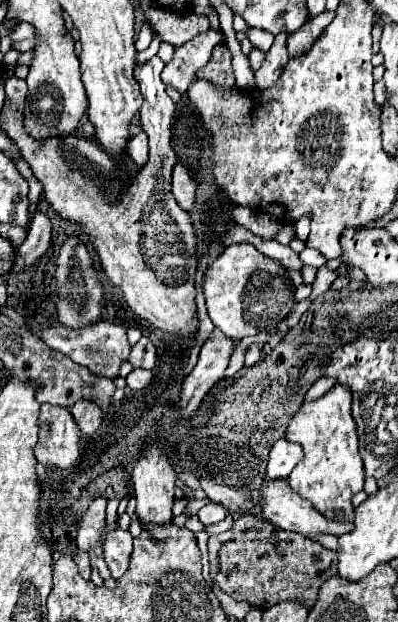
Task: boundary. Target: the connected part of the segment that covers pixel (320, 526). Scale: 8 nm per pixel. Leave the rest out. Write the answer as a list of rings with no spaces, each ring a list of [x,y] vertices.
[[[287,478],[263,480],[263,484],[261,484],[261,516],[267,522],[271,522],[273,526],[279,526],[283,530],[293,530],[293,532],[299,532],[299,534],[305,534],[305,536],[315,536],[319,532],[329,532],[329,534],[341,536],[341,534],[353,530],[353,524],[343,524],[343,522],[327,520],[307,500],[303,500],[297,494],[293,494]]]

